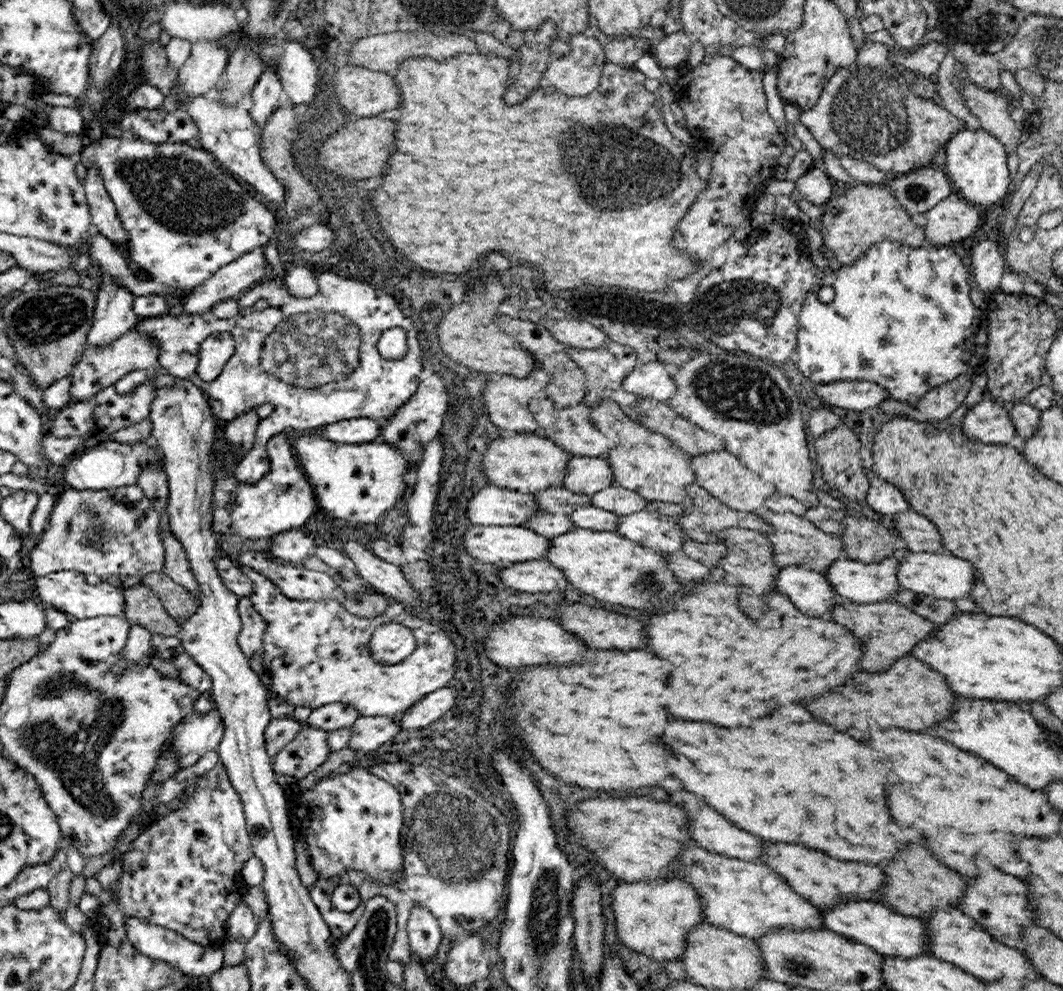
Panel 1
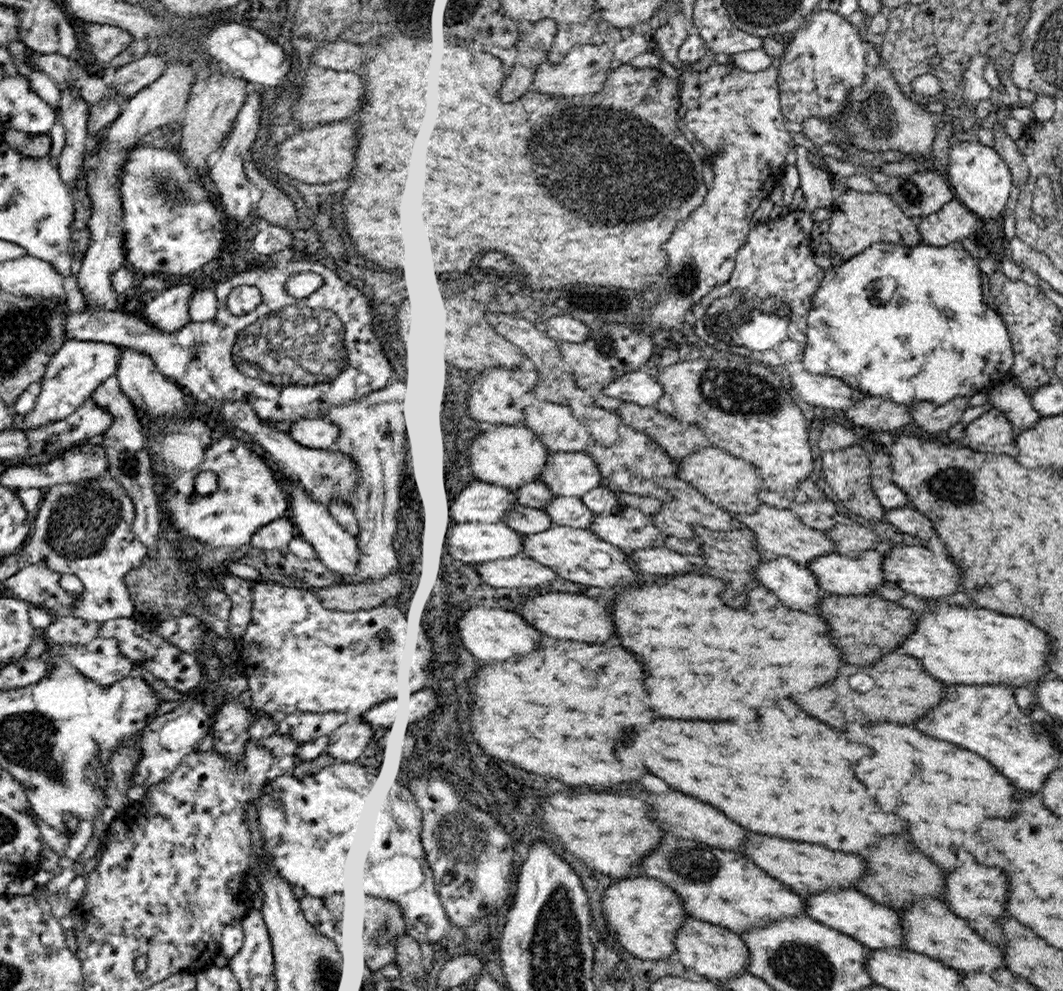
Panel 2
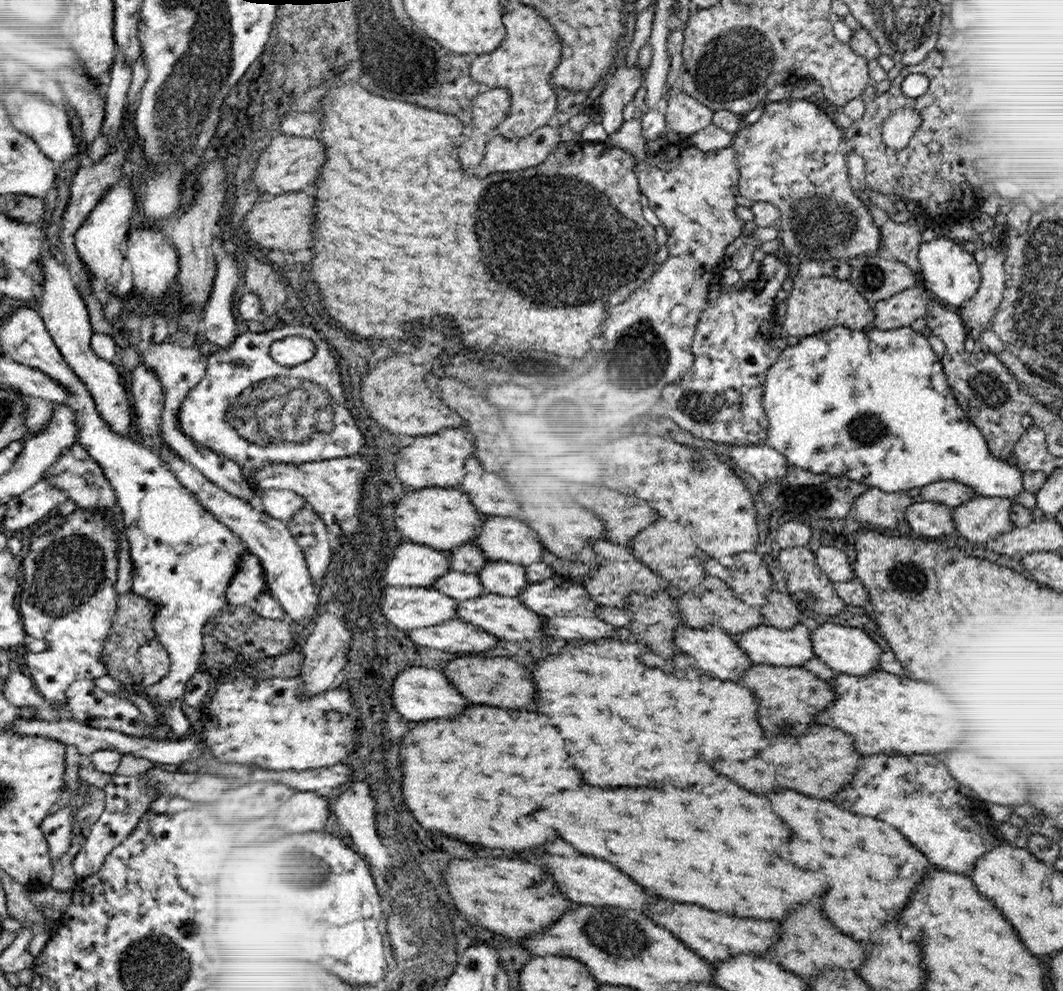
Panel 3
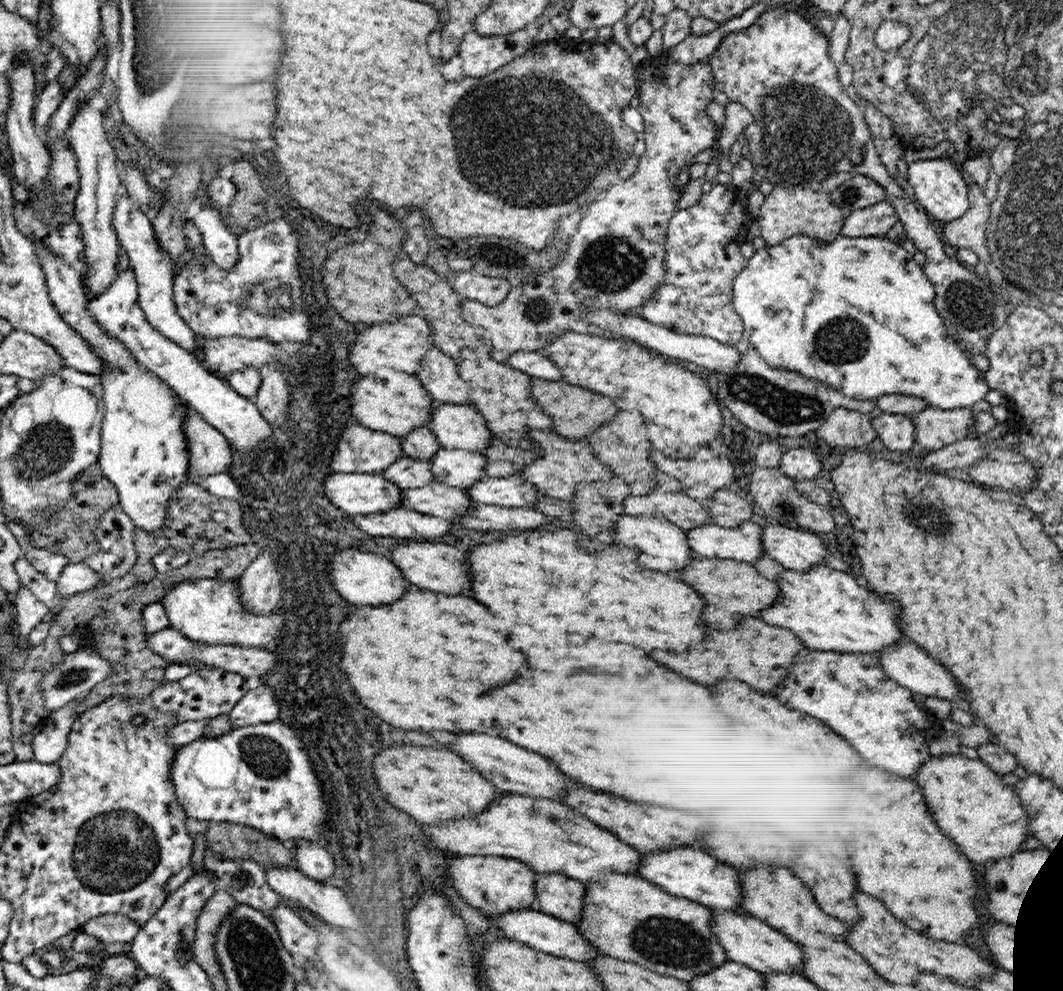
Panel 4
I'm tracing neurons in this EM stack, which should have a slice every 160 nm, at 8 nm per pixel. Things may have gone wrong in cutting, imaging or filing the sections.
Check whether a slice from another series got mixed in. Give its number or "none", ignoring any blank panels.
none

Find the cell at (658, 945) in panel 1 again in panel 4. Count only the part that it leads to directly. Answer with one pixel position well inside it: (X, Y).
(496, 886)

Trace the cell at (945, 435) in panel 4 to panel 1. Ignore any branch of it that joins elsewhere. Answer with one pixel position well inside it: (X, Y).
(1054, 451)

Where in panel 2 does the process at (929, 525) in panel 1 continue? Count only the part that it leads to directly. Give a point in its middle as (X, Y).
(908, 519)

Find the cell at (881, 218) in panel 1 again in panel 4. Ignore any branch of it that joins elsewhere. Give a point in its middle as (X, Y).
(788, 211)

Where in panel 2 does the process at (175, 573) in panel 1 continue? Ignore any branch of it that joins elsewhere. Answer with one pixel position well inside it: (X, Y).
(129, 464)

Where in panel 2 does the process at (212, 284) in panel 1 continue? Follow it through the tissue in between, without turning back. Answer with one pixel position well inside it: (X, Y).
(171, 311)

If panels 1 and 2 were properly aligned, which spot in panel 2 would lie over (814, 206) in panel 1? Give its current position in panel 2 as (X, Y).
(826, 207)

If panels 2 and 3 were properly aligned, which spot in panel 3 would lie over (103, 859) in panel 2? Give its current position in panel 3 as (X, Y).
(71, 919)

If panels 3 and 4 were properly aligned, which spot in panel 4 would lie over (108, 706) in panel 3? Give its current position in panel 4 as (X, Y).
(81, 587)

